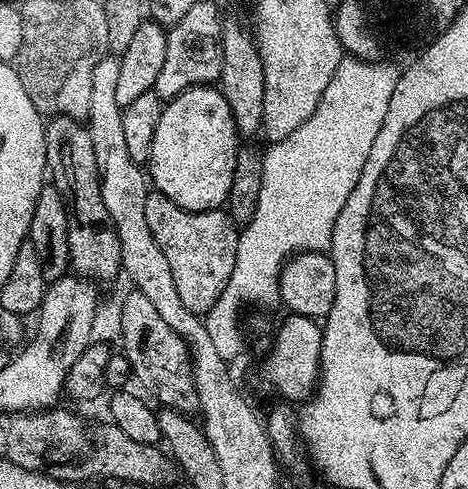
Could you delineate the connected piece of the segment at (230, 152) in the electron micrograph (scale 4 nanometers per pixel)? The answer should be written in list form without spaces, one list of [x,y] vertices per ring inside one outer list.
[[[193,85],[181,91],[181,95],[177,95],[172,101],[166,102],[161,111],[161,119],[157,119],[157,131],[153,131],[153,147],[149,162],[150,184],[158,192],[173,199],[177,207],[185,207],[189,211],[220,208],[227,200],[229,187],[233,187],[236,148],[235,120],[233,111],[229,111],[225,95],[217,87]]]

